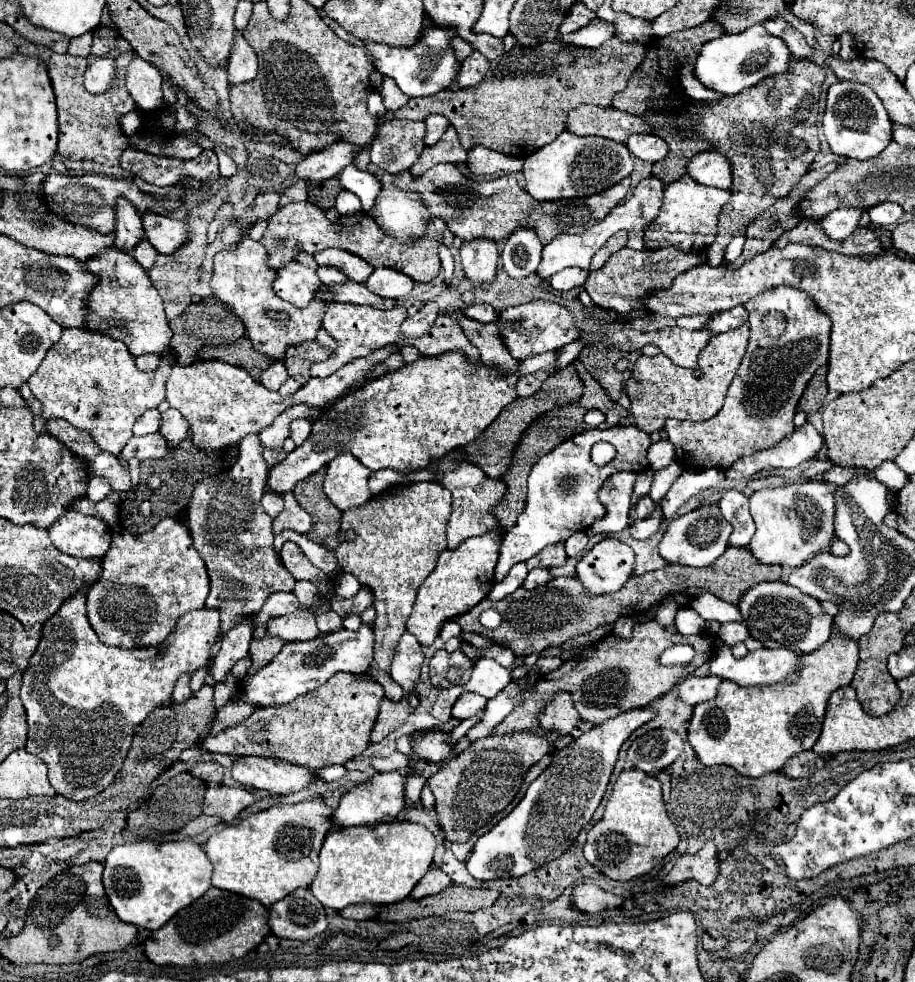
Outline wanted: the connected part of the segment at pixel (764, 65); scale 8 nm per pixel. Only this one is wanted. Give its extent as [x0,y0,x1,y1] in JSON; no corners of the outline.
[696,24,792,96]

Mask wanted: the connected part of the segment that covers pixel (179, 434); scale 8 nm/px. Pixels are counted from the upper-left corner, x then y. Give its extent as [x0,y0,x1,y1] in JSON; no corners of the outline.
[160,408,188,446]

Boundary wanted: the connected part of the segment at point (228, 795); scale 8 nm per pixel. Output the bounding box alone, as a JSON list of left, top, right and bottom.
[202,786,254,824]

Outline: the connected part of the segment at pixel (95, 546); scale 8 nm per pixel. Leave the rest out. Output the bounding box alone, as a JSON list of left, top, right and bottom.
[48,510,112,558]

